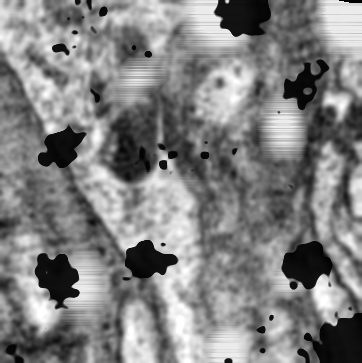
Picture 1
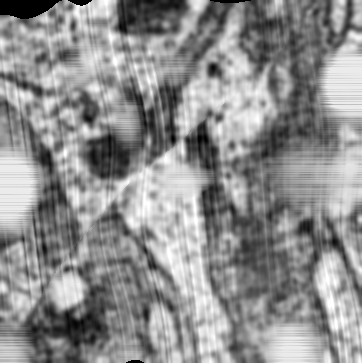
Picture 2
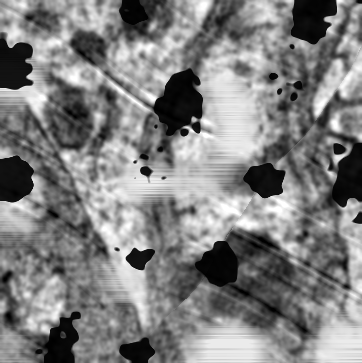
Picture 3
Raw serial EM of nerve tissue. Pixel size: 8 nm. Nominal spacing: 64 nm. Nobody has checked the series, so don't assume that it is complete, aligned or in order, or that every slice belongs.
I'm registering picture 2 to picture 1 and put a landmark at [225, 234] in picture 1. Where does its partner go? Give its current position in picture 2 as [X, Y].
[231, 219]

